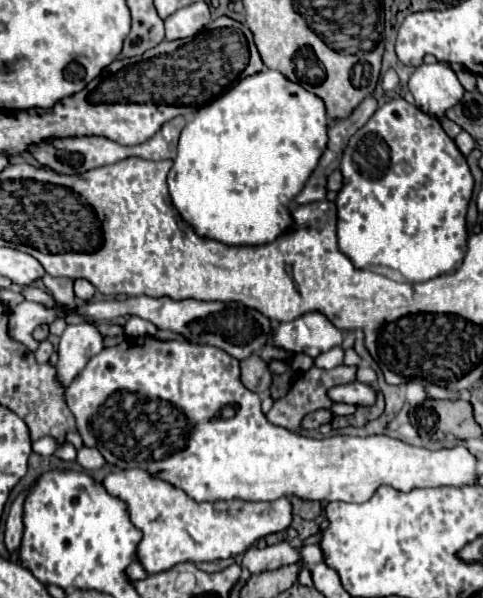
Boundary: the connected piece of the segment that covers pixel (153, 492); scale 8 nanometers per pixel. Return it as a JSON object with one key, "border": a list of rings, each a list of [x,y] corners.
{"border":[[[124,469],[110,473],[102,485],[108,493],[124,499],[128,503],[130,521],[142,529],[144,537],[138,545],[138,559],[144,569],[154,575],[166,569],[172,569],[178,563],[192,561],[216,561],[236,557],[246,553],[258,539],[280,533],[292,525],[292,503],[288,497],[276,501],[214,501],[214,503],[198,503],[186,495],[186,491],[166,483],[150,475],[150,471],[142,469]]]}

